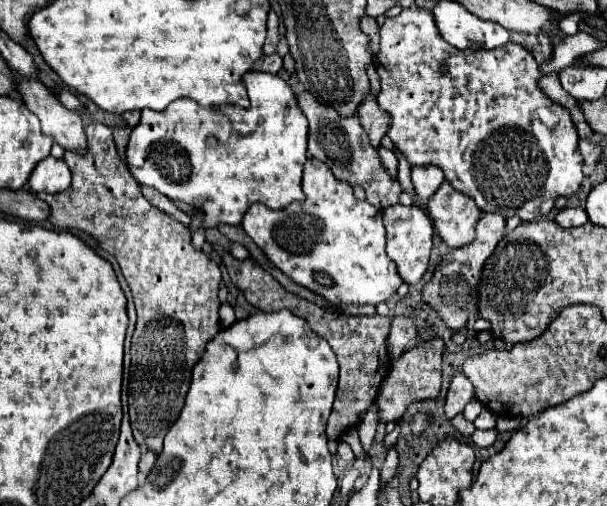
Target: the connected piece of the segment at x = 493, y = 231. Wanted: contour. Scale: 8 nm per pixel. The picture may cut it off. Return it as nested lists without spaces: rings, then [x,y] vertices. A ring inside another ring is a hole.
[[[484,213],[476,225],[476,239],[466,247],[448,251],[442,263],[434,269],[432,279],[422,287],[422,301],[430,305],[452,331],[462,331],[466,325],[470,325],[470,321],[474,321],[480,315],[478,309],[480,275],[486,259],[494,253],[496,245],[504,237],[504,225],[506,219],[498,217],[496,213]]]

